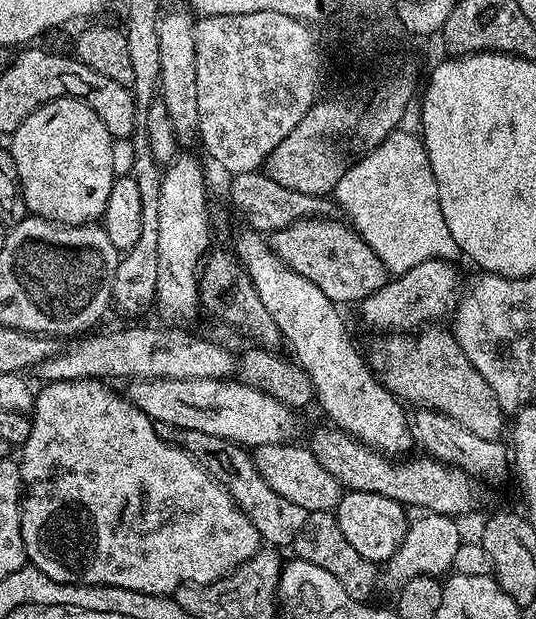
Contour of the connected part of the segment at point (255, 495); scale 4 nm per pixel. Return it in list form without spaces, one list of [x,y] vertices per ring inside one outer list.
[[[160,421],[155,422],[155,430],[157,435],[161,435],[161,439],[186,451],[213,478],[216,485],[228,493],[236,507],[251,520],[253,527],[257,527],[260,538],[268,546],[294,546],[297,531],[301,531],[308,512],[297,507],[297,503],[289,503],[289,499],[277,495],[277,491],[273,491],[273,487],[265,483],[257,471],[254,456],[244,446],[221,439],[217,435],[205,435],[205,431],[189,431]]]

